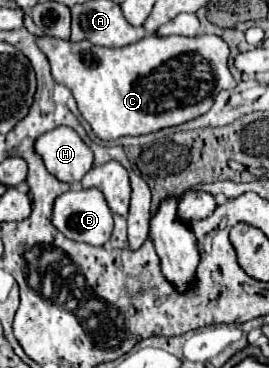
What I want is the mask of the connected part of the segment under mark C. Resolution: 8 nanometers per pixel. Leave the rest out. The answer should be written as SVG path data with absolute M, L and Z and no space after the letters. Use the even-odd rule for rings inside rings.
M150 35L144 37L142 41L136 41L120 49L98 47L86 39L72 43L54 37L40 37L38 47L50 61L54 81L66 85L72 91L82 117L90 123L92 131L102 141L112 141L124 135L146 135L160 131L164 127L174 127L192 121L204 115L212 107L214 97L220 91L236 87L236 81L228 69L228 57L230 57L228 45L224 43L224 39L216 35L200 35L200 37Z

